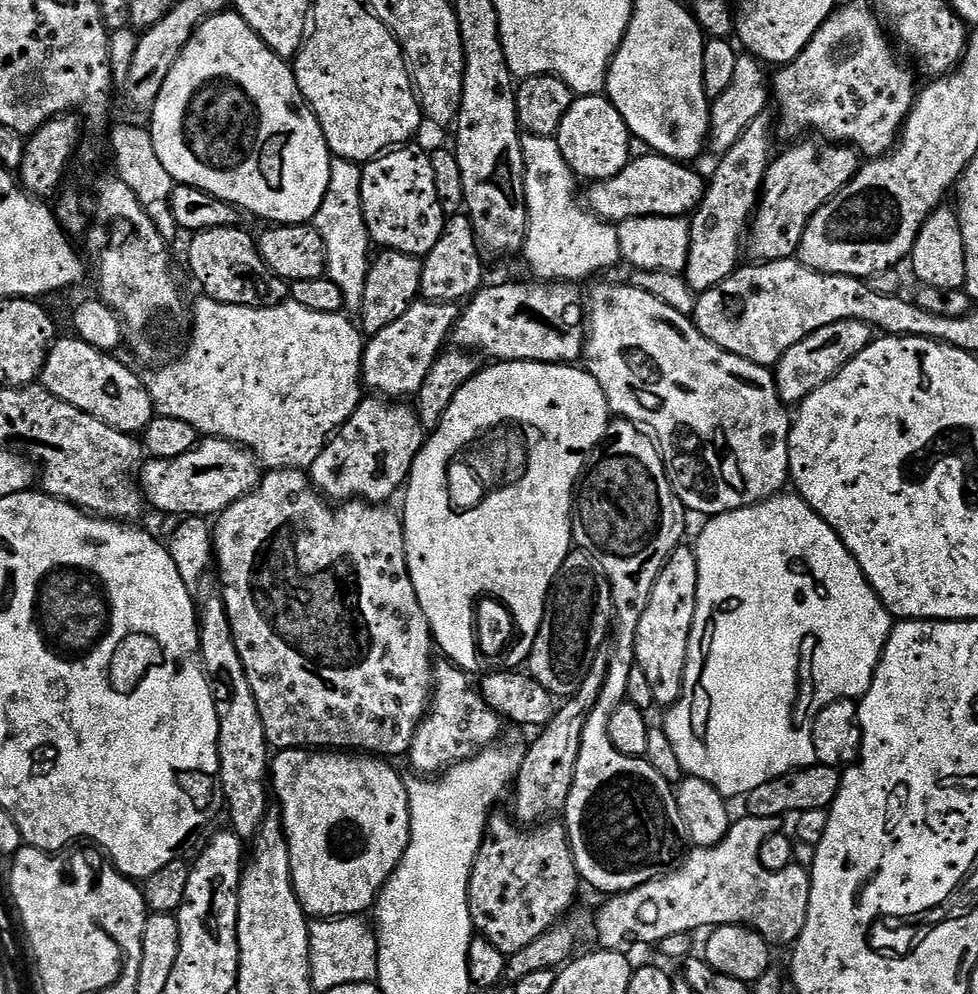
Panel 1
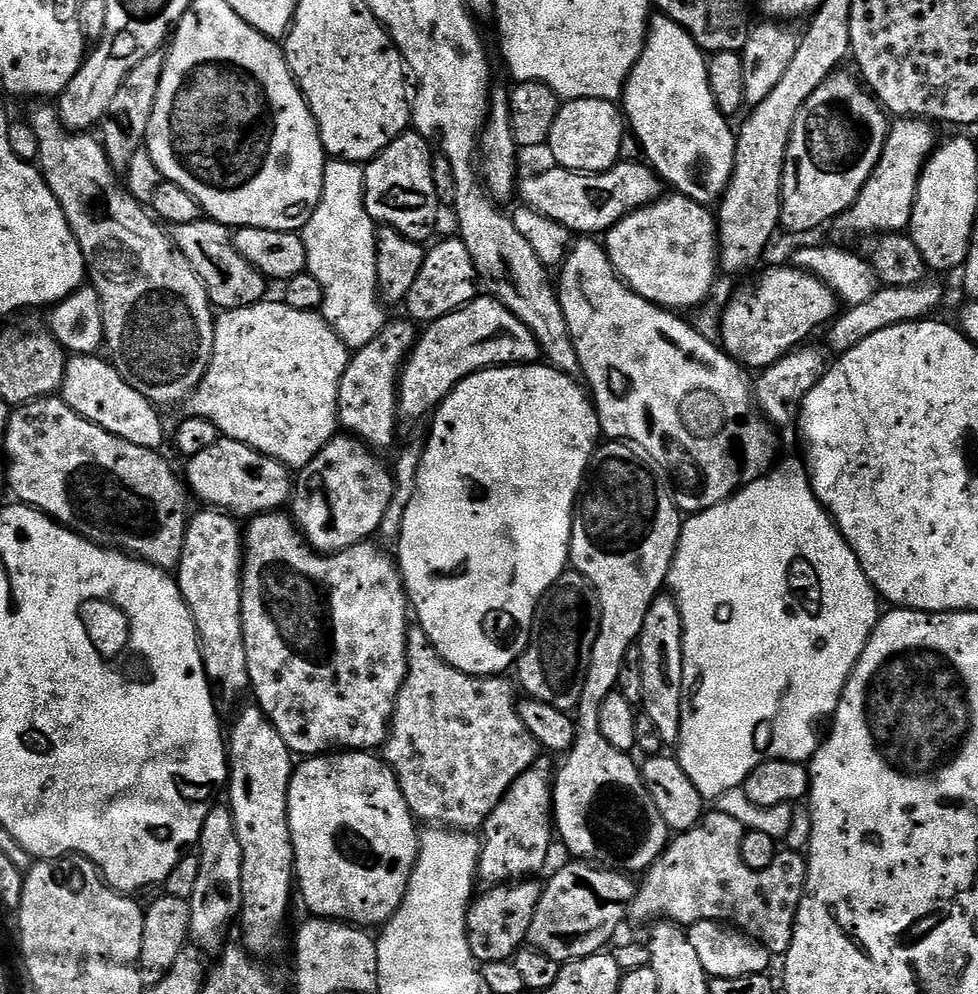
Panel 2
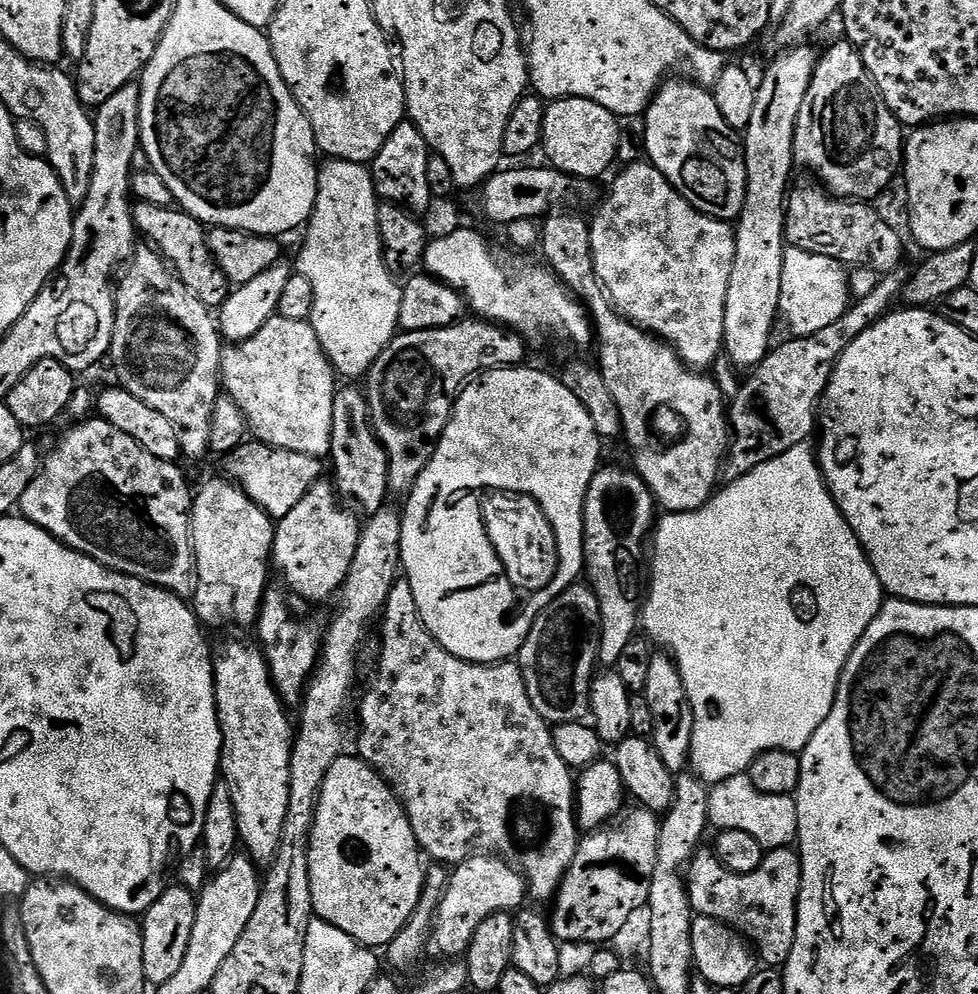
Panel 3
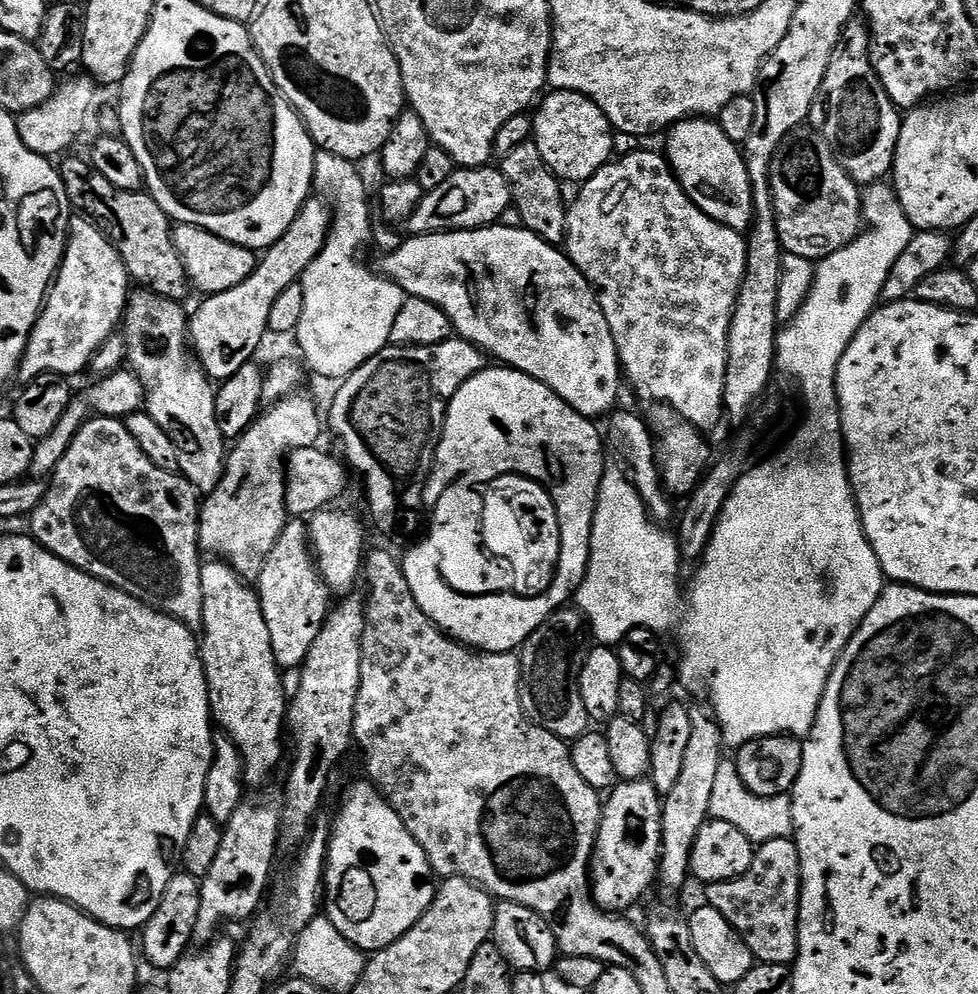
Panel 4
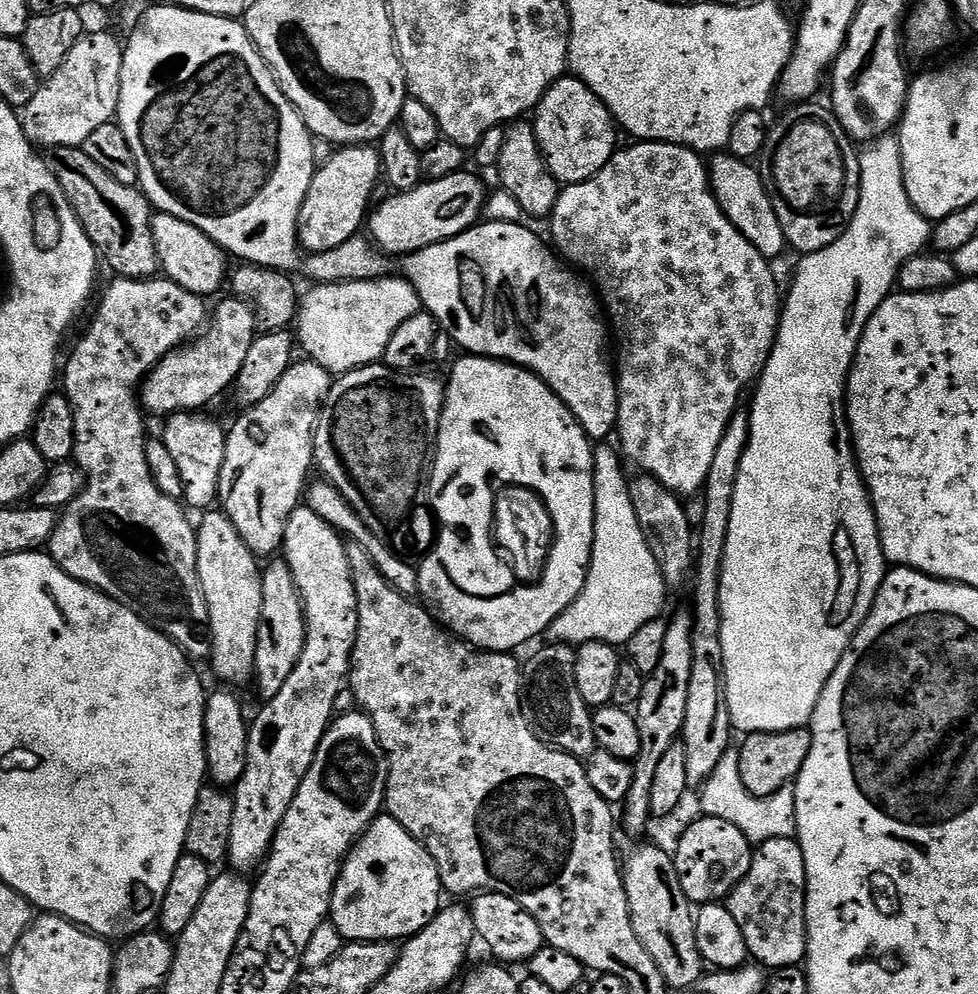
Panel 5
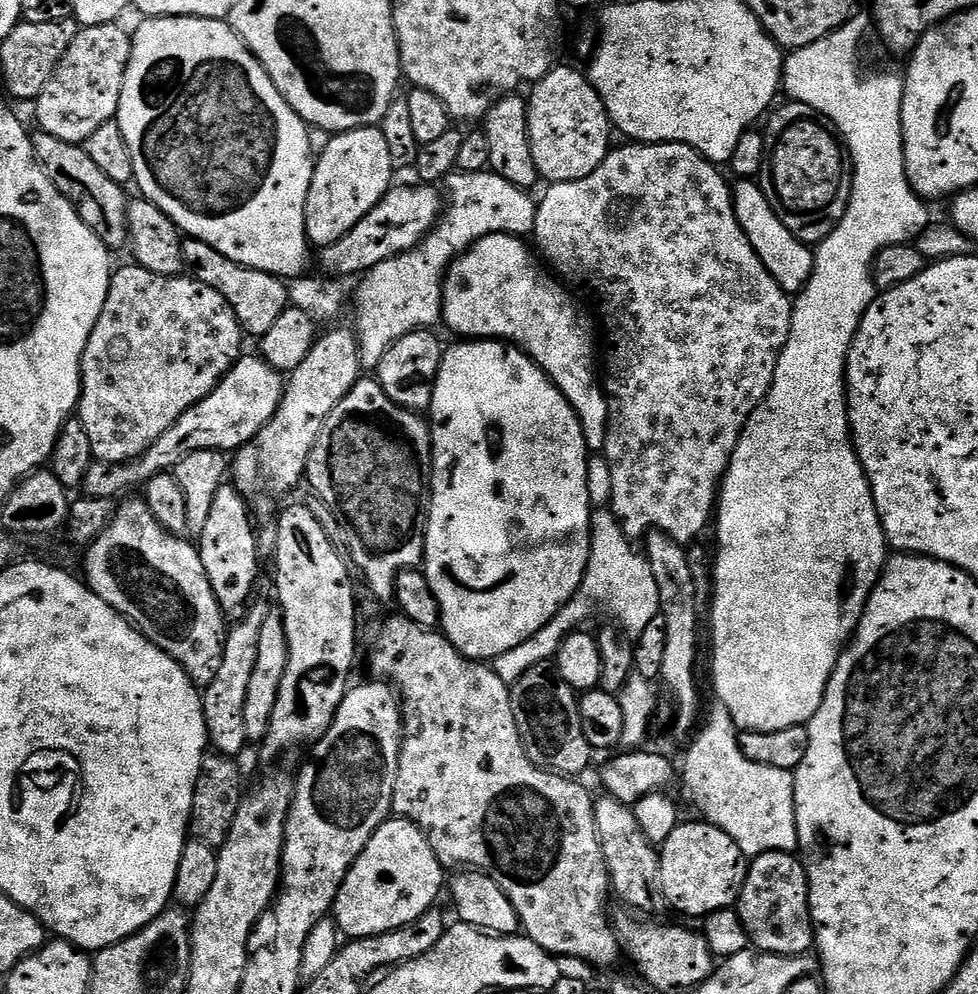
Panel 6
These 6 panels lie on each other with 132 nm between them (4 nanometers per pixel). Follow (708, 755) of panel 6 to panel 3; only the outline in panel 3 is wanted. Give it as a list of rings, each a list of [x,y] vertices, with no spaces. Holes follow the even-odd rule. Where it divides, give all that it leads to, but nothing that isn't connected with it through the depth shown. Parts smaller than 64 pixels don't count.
[[[746,774],[731,776],[720,784],[711,785],[708,794],[708,823],[713,829],[725,832],[726,830],[742,830],[750,834],[750,838],[758,838],[758,842],[766,850],[778,848],[792,848],[798,840],[798,806],[795,795],[762,794],[754,782]]]

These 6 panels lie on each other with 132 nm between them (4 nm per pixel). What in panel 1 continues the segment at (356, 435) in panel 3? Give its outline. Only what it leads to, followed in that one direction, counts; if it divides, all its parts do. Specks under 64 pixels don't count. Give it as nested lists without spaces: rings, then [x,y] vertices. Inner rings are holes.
[[[417,299],[410,310],[406,310],[406,314],[398,318],[398,322],[390,322],[386,330],[365,343],[360,367],[363,387],[372,391],[369,393],[379,394],[384,398],[415,397],[423,380],[430,373],[432,363],[445,351],[452,330],[460,319],[460,313],[461,309],[456,304],[439,304],[433,300]]]

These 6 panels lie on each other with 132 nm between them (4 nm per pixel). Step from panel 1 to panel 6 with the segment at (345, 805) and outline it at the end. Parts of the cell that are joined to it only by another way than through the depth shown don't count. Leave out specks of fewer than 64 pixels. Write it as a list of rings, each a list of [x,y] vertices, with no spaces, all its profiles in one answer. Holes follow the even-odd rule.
[[[389,818],[381,824],[380,829],[372,835],[370,842],[362,850],[362,854],[352,864],[346,874],[342,886],[336,895],[334,919],[337,928],[348,938],[361,936],[380,936],[383,932],[393,932],[426,914],[428,909],[437,903],[440,887],[445,887],[445,869],[438,862],[430,842],[424,832],[411,820]]]

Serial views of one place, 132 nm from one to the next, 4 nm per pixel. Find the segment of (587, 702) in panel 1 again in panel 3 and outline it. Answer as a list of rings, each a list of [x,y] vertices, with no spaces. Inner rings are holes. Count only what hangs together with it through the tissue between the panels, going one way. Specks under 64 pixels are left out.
[[[473,854],[460,861],[451,869],[440,904],[436,907],[430,933],[431,951],[448,956],[444,958],[463,957],[474,938],[474,930],[478,930],[490,914],[515,913],[525,907],[524,896],[528,895],[523,875],[507,859],[495,854]]]

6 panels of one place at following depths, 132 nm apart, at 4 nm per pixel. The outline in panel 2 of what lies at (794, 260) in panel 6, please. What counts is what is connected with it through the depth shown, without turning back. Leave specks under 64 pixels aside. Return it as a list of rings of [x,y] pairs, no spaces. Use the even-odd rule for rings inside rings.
[[[656,14],[651,17],[648,25],[648,41],[644,43],[644,50],[640,55],[632,73],[628,76],[628,80],[624,83],[624,94],[622,97],[622,111],[626,117],[627,123],[636,131],[636,136],[640,139],[640,144],[644,147],[647,163],[656,171],[656,175],[669,189],[677,188],[681,197],[692,201],[693,205],[700,204],[715,205],[717,201],[723,197],[724,192],[728,189],[728,183],[732,180],[732,171],[734,170],[734,162],[736,161],[736,137],[737,133],[731,128],[729,117],[724,116],[718,110],[718,106],[714,102],[714,94],[710,94],[710,82],[708,81],[708,60],[706,53],[694,42],[694,38],[682,26],[678,26],[670,17],[663,14]]]

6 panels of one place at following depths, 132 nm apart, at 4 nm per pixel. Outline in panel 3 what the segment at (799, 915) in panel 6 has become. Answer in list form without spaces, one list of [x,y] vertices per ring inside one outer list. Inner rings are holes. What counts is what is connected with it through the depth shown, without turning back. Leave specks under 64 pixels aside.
[[[704,846],[692,857],[686,883],[696,916],[709,916],[736,929],[751,941],[765,965],[782,966],[790,958],[790,950],[796,941],[796,907],[802,886],[799,851],[792,848],[769,851],[756,872],[738,874],[730,871],[711,847]]]

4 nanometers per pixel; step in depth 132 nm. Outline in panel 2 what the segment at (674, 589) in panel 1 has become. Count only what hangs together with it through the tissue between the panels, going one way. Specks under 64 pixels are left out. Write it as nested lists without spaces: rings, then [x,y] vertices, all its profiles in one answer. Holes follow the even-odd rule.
[[[661,594],[650,606],[642,634],[638,641],[640,650],[640,677],[644,702],[642,712],[652,719],[651,727],[660,733],[665,745],[675,745],[680,739],[680,711],[686,699],[684,678],[684,622],[680,605],[671,595]]]

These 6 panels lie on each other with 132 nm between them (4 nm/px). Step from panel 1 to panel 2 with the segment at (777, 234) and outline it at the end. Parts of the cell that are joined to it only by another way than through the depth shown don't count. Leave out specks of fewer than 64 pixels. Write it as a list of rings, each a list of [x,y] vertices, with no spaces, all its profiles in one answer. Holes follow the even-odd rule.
[[[837,70],[826,77],[822,86],[806,98],[792,127],[780,187],[780,223],[792,232],[808,232],[822,227],[827,220],[835,221],[843,216],[860,197],[882,158],[884,143],[888,140],[889,117],[871,91],[853,76]]]

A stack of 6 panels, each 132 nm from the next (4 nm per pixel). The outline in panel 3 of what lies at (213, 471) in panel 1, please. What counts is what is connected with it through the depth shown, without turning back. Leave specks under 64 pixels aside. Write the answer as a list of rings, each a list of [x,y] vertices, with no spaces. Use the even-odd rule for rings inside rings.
[[[259,442],[241,444],[239,448],[227,453],[225,460],[228,461],[225,462],[224,468],[229,472],[225,473],[276,522],[286,514],[290,514],[290,510],[294,510],[294,506],[298,506],[302,498],[306,498],[308,491],[322,476],[321,461],[317,457],[298,454],[294,450],[282,450]]]

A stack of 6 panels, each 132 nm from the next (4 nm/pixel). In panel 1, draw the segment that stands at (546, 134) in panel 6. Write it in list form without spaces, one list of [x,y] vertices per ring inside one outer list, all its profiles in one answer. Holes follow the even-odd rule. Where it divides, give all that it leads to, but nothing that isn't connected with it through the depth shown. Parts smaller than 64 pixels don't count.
[[[607,95],[581,96],[573,99],[562,126],[557,130],[555,140],[562,150],[562,158],[572,167],[577,177],[585,176],[588,182],[608,180],[616,176],[628,164],[628,140],[630,133],[622,114],[618,114]]]

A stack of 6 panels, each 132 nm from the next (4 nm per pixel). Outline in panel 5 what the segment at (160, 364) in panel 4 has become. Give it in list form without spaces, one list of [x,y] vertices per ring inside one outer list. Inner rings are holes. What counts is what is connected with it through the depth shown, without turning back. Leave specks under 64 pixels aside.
[[[177,412],[167,417],[162,433],[166,450],[174,458],[178,466],[178,474],[182,474],[184,483],[183,503],[189,509],[200,508],[208,510],[217,503],[220,490],[220,475],[226,458],[226,442],[228,441],[225,429],[219,428],[212,420],[207,420],[204,414]]]

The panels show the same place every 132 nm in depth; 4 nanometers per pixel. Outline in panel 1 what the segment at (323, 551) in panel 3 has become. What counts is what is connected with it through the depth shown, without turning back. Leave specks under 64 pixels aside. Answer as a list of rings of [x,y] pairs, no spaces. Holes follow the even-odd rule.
[[[364,398],[312,463],[313,488],[332,502],[384,504],[408,483],[414,458],[426,439],[415,407],[388,398]]]

